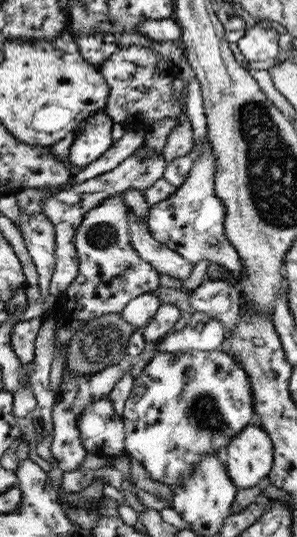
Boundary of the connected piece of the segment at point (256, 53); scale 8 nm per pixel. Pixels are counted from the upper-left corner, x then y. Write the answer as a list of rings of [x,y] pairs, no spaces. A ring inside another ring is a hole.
[[[257,20],[250,29],[244,30],[238,40],[238,50],[250,62],[274,59],[281,53],[279,38],[281,34],[272,28],[262,26]]]

